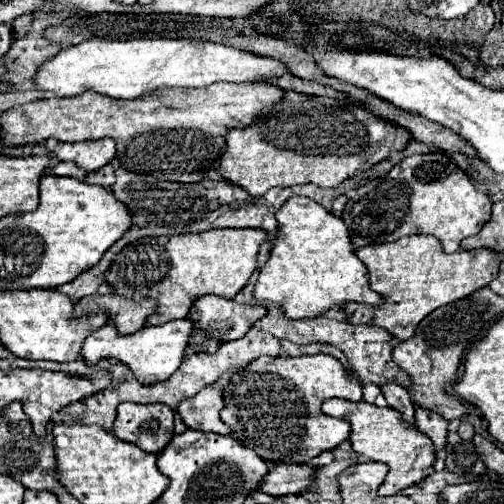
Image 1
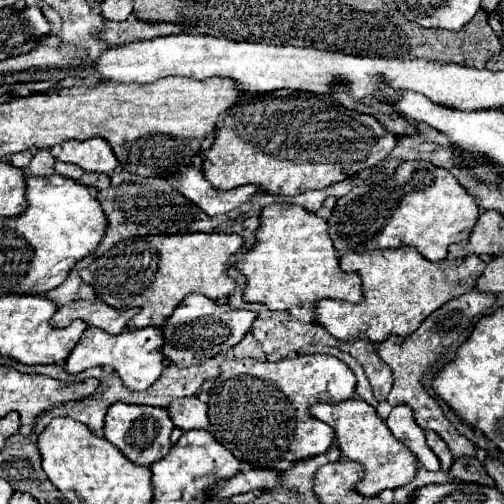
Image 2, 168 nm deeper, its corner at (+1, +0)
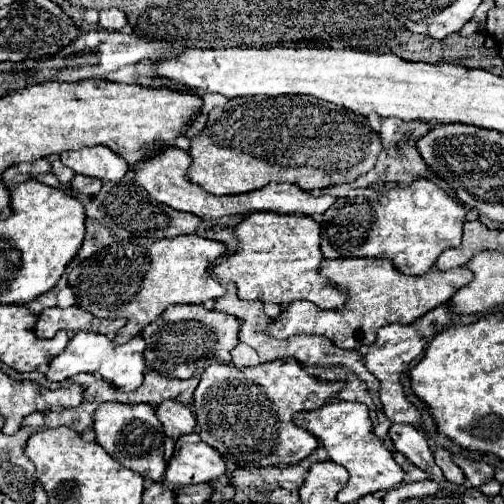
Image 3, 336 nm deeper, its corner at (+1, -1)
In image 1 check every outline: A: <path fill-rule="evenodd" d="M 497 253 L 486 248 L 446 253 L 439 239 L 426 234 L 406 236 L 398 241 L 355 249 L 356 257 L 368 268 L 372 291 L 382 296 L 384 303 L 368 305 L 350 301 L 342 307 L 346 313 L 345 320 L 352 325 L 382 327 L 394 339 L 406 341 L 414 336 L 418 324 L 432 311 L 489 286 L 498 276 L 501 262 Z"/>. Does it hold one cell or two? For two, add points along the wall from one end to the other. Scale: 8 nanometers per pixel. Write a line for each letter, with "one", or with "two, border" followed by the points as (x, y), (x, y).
A: one

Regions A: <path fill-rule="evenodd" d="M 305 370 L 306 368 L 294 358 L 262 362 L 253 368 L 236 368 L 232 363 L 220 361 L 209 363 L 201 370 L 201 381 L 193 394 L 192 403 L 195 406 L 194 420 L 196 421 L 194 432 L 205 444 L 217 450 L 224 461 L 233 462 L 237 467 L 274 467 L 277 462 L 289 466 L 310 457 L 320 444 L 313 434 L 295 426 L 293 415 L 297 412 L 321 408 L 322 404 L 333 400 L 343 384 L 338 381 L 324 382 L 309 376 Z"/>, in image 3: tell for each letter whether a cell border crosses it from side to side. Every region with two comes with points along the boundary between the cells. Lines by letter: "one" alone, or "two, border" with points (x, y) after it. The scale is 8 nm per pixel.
A: one

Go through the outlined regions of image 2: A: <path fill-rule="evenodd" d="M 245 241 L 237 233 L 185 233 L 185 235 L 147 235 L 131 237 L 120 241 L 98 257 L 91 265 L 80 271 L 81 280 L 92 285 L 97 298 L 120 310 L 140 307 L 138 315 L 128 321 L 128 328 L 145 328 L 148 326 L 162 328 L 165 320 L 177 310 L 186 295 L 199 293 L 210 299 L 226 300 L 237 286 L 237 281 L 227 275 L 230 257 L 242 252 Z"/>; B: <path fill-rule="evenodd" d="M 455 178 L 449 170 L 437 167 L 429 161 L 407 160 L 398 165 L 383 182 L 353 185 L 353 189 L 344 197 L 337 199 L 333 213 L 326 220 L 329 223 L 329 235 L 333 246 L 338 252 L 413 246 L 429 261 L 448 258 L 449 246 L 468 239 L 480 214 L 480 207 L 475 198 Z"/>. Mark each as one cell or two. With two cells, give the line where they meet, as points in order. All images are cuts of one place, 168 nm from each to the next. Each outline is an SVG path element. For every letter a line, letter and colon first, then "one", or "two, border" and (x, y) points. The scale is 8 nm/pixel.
A: one
B: one

